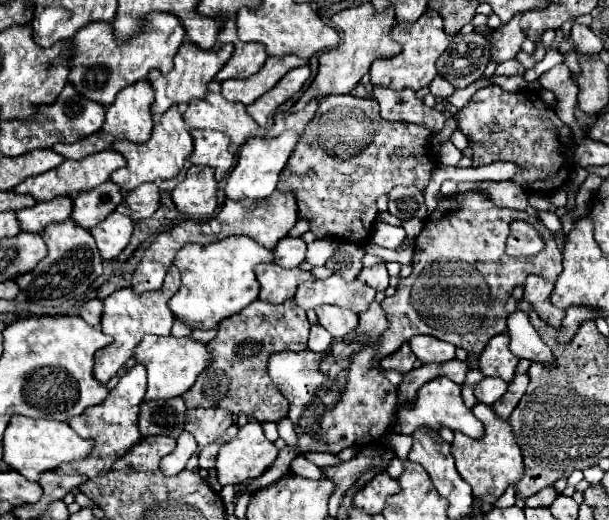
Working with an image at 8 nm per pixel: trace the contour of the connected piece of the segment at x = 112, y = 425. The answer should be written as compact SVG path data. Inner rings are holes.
M133 366L131 372L127 372L119 384L109 392L109 396L99 404L93 406L91 410L87 410L87 414L79 414L79 418L71 418L69 426L81 436L81 438L93 438L95 446L91 450L91 454L87 458L83 458L77 464L69 464L69 466L61 466L57 468L57 472L83 472L87 476L97 476L101 470L107 470L109 466L113 466L113 462L117 458L121 458L125 452L129 452L139 440L139 428L137 428L137 414L139 414L139 404L145 398L145 366Z

